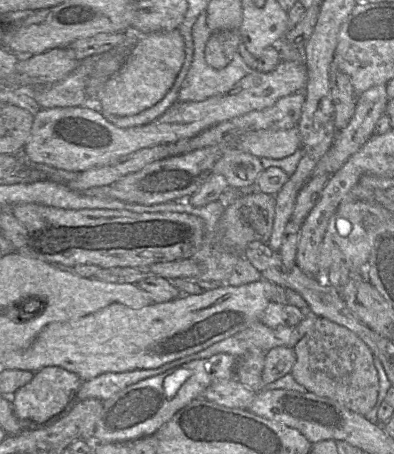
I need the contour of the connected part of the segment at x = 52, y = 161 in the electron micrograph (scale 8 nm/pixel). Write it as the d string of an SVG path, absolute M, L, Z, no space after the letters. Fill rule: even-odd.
M281 60L277 67L268 73L252 70L227 93L199 102L176 101L151 123L130 128L119 128L111 124L103 113L96 109L85 107L41 109L34 116L30 137L24 149L32 162L81 173L140 149L194 137L221 122L270 107L285 96L304 92L306 83L307 69L303 61Z

